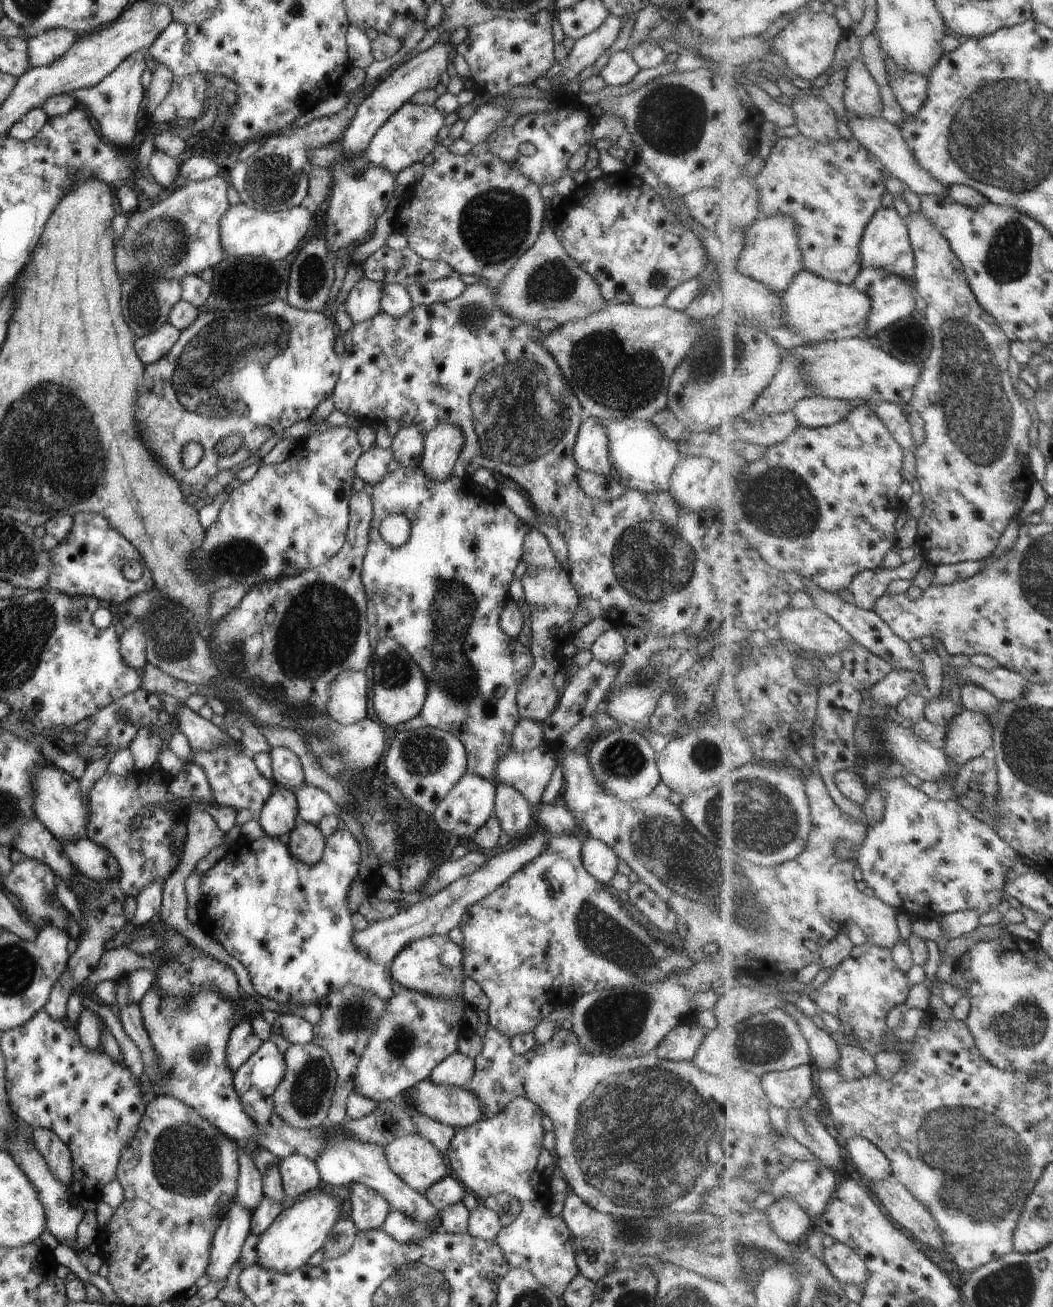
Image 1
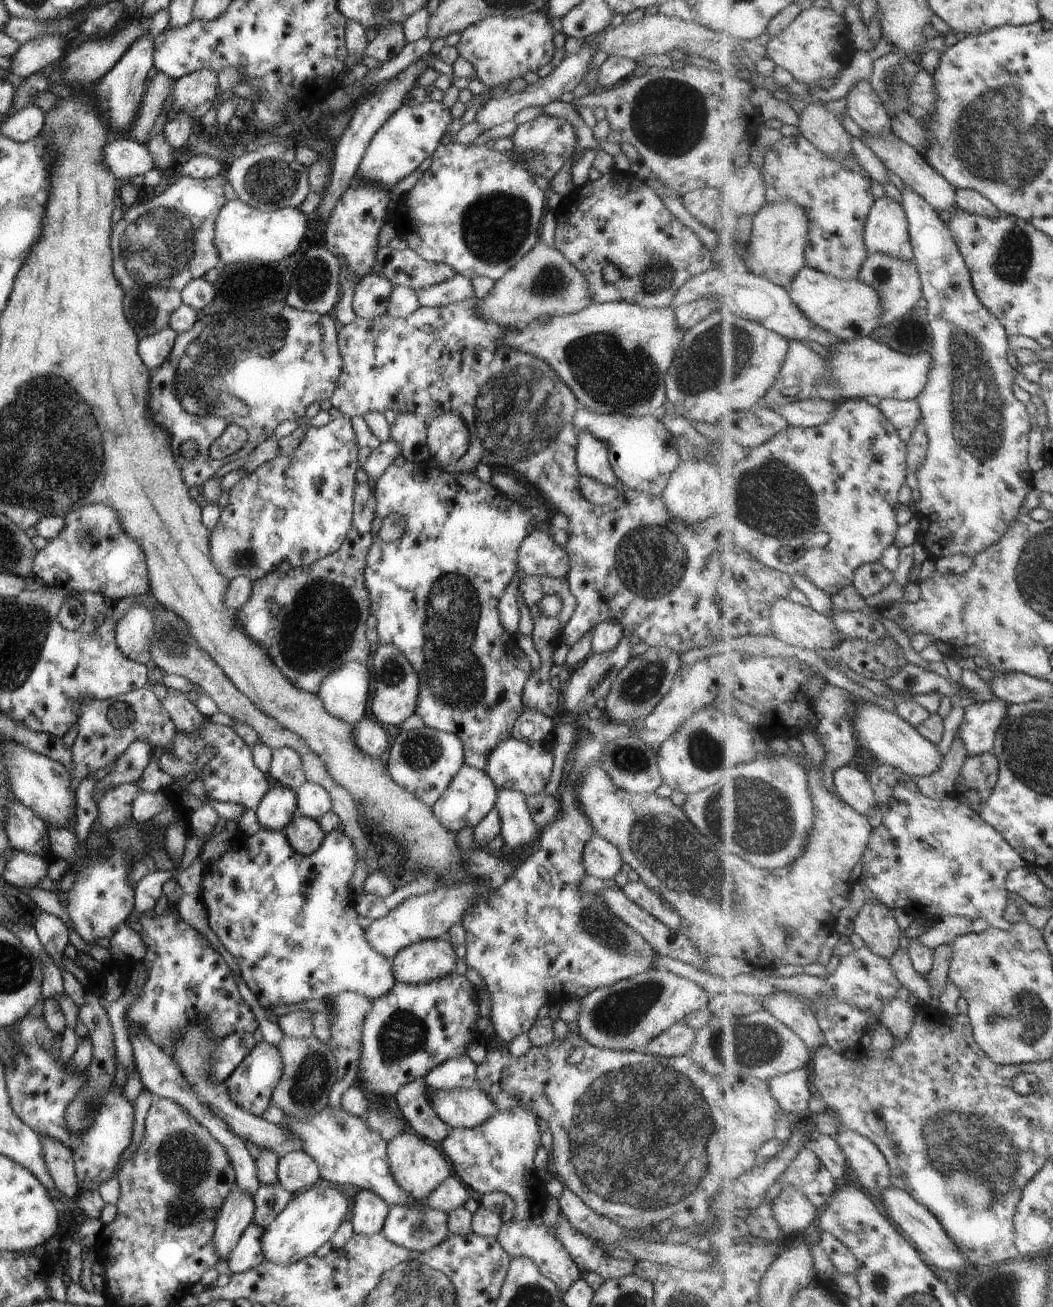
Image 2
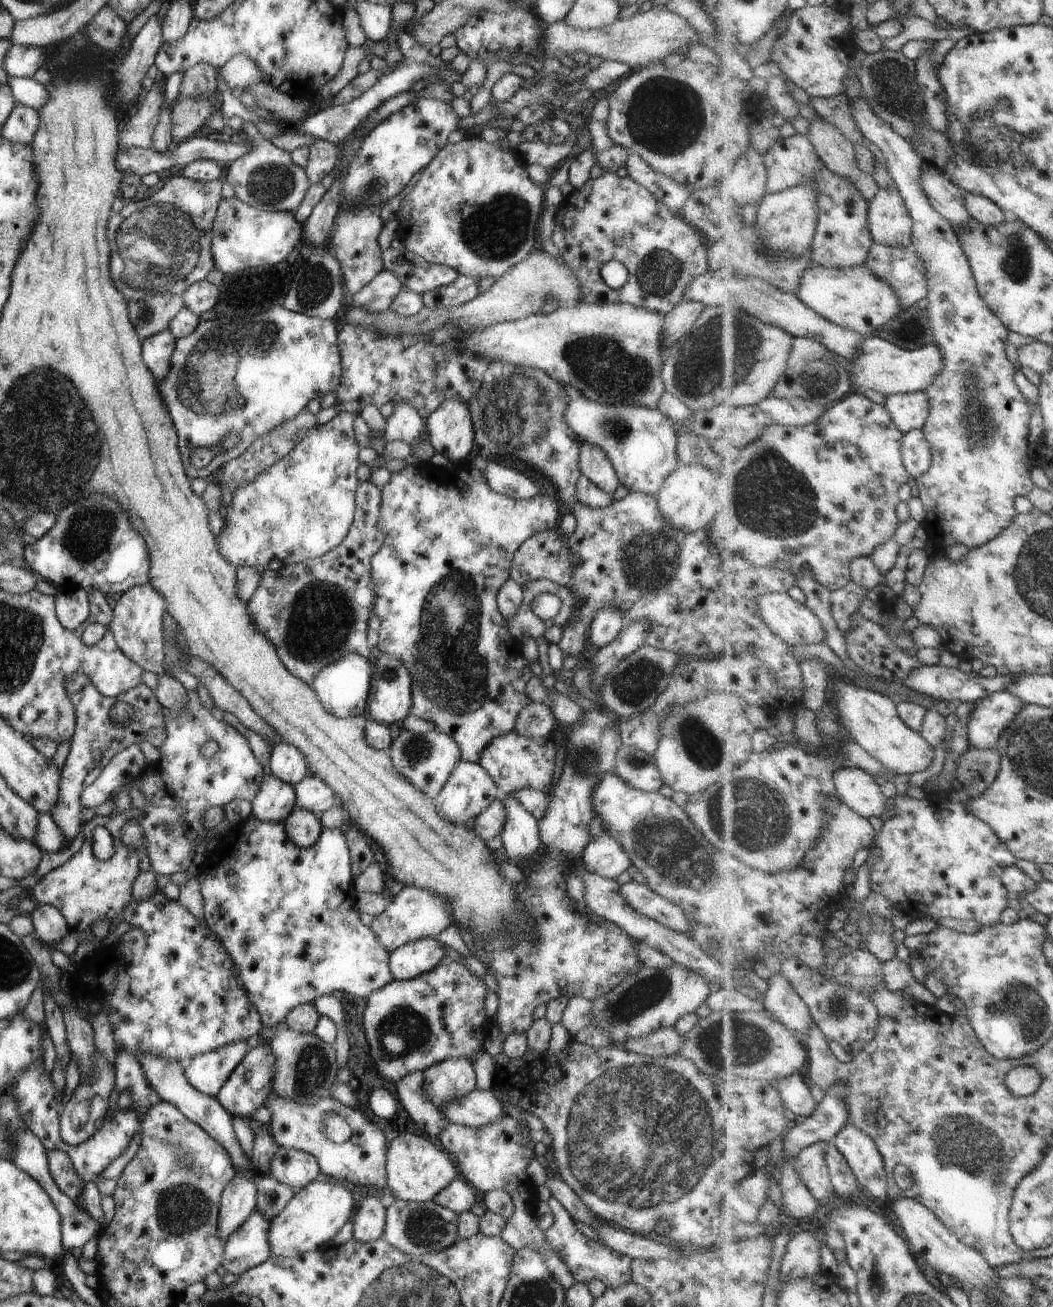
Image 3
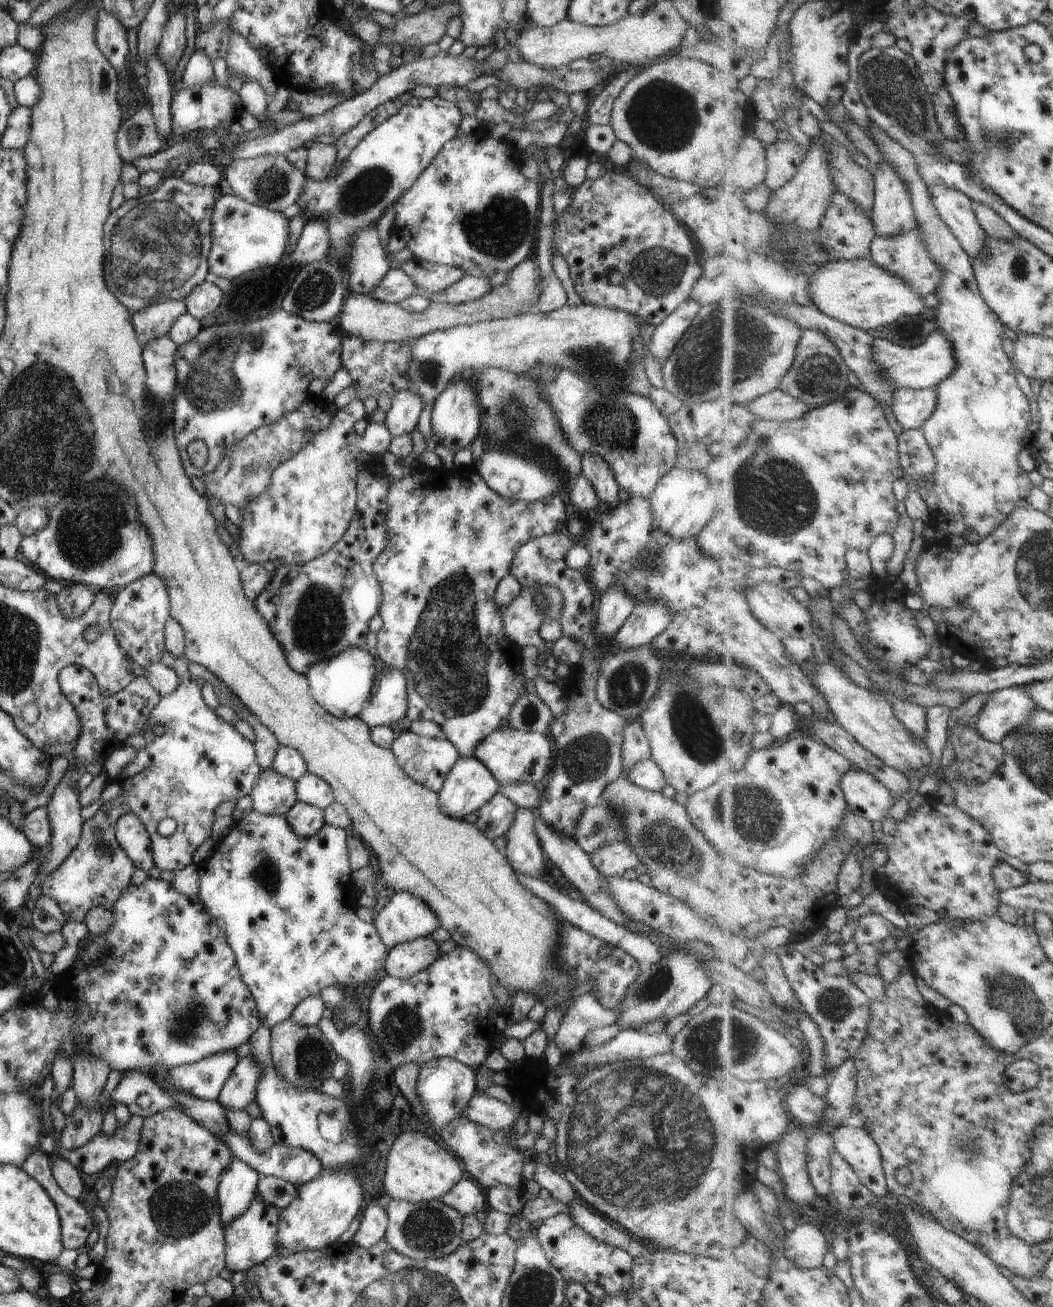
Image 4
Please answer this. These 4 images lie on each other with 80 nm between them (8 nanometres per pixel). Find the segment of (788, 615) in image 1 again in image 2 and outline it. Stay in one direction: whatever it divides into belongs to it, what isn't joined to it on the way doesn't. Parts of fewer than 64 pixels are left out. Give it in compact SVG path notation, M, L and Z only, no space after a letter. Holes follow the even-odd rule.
M789 598L780 599L773 607L770 613L772 620L772 636L791 646L807 648L819 652L824 649L827 652L835 653L837 646L844 640L845 636L837 628L837 625L823 613L809 606L795 604Z

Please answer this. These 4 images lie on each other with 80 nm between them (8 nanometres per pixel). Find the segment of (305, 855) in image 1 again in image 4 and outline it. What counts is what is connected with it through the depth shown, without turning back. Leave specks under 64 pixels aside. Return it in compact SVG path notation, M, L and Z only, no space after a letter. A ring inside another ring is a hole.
M297 800L283 815L295 836L309 838L313 836L324 824L322 809L312 807Z

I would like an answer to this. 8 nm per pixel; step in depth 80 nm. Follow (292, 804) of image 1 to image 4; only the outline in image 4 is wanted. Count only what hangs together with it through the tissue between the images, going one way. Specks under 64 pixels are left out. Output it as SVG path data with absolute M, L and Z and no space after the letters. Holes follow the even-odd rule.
M271 768L259 773L249 796L252 800L252 810L262 815L283 816L298 800L295 783Z

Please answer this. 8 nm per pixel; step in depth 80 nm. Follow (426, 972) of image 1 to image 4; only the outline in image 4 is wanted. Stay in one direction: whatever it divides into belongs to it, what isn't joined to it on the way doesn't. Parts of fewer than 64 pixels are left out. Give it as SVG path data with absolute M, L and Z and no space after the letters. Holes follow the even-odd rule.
M430 935L396 944L386 952L386 974L406 979L429 966L438 956L439 947Z

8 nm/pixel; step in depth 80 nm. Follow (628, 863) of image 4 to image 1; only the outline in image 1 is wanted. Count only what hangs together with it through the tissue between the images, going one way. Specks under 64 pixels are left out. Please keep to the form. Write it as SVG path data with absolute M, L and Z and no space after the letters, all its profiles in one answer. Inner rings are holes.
M583 840L580 859L583 868L602 885L609 884L611 877L616 873L617 855L610 846L600 840Z

